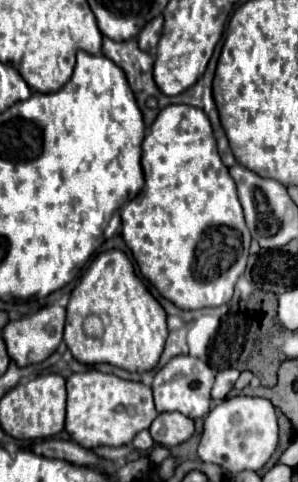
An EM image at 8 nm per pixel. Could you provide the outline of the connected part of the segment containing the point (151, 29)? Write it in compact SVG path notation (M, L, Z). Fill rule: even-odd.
M157 16L149 24L145 24L145 28L141 30L141 34L137 38L139 48L143 52L149 52L149 54L155 52L157 42L159 42L159 36L161 36L161 28L163 28L163 16Z

